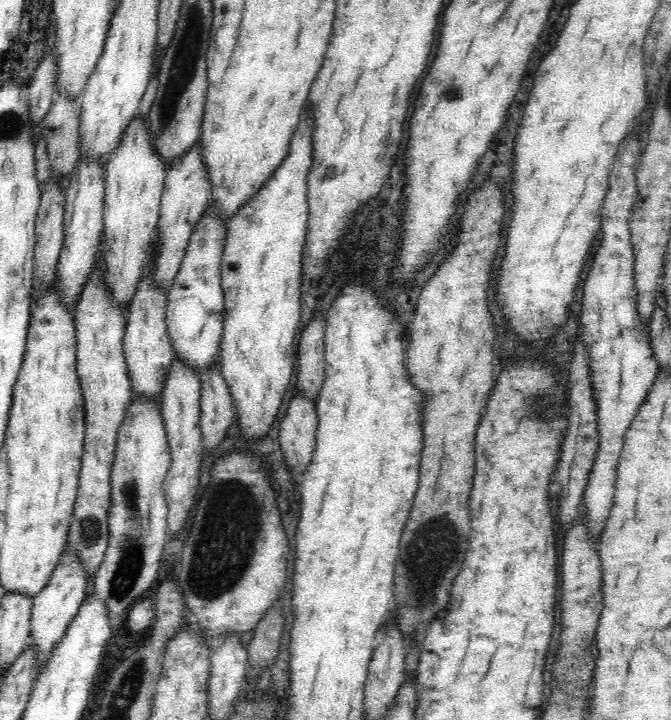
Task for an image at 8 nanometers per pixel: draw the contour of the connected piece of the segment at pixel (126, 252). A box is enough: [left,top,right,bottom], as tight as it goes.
[102,112,167,310]

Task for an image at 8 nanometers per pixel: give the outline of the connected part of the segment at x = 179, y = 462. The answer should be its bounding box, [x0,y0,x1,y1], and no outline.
[161,356,203,540]

